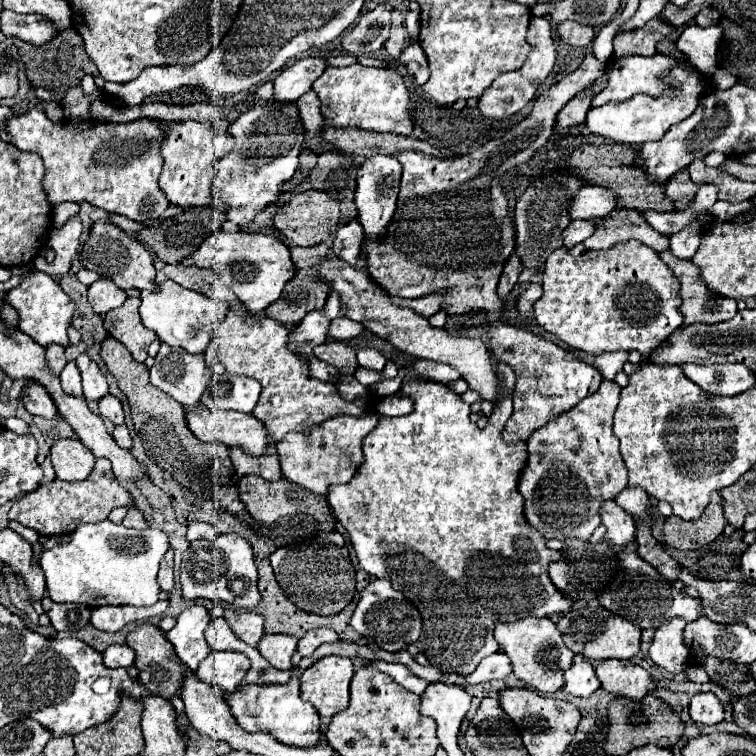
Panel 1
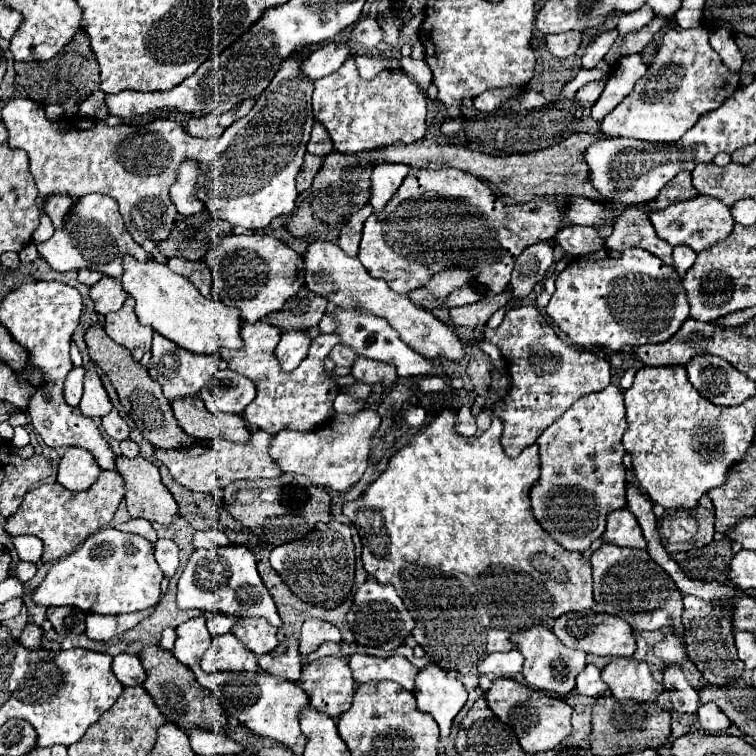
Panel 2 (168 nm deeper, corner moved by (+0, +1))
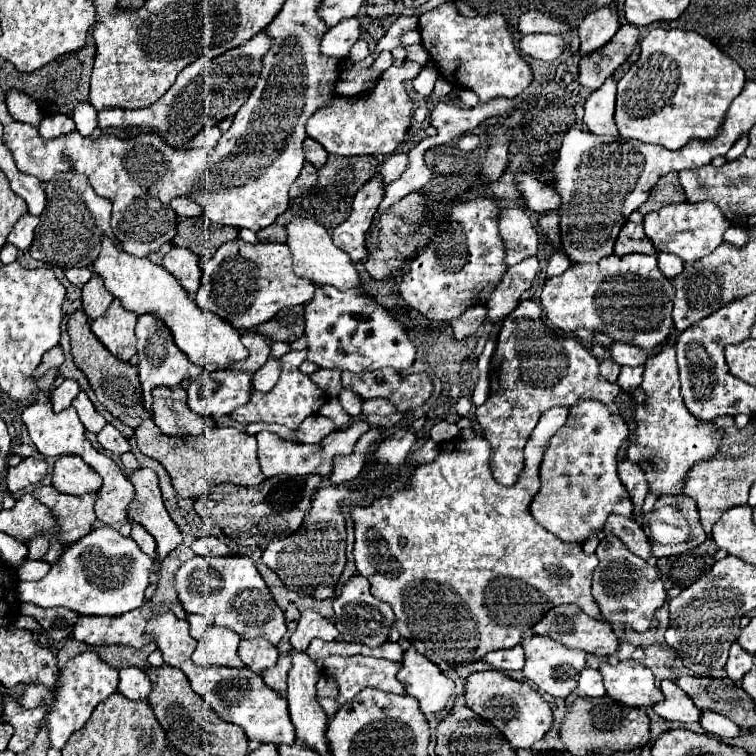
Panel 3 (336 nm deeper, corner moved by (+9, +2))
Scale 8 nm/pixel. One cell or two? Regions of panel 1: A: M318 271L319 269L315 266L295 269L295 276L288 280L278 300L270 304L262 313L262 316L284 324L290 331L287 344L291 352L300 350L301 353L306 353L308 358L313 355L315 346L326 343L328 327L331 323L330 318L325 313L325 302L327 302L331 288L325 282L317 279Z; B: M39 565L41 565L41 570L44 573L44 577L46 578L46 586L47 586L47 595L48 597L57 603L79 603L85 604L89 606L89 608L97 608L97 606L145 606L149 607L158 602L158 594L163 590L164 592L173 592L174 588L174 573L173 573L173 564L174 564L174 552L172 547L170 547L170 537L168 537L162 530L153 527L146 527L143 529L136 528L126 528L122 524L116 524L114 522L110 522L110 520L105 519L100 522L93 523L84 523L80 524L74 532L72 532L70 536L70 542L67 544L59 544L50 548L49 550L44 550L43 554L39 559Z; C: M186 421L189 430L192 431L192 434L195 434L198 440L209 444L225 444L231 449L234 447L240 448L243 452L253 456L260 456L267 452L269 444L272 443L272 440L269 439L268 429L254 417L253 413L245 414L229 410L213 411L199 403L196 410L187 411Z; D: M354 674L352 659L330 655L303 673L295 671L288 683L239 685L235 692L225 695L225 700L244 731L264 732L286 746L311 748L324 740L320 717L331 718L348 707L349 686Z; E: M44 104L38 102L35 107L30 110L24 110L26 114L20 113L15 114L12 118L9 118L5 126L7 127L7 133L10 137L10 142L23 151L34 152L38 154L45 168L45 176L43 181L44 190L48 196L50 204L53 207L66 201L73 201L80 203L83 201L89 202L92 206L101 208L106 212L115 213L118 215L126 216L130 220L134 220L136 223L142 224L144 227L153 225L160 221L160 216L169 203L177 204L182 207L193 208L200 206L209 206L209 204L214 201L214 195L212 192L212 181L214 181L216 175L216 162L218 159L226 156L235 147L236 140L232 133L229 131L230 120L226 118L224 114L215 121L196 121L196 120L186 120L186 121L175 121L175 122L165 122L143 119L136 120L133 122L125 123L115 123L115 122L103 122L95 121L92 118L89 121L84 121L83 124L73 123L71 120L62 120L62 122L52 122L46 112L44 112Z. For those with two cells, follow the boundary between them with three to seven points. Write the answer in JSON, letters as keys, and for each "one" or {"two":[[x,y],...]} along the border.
{"A":{"two":[[324,307],[312,309],[289,330]]},"B":{"two":[[171,547],[163,554],[158,564],[156,581],[160,590]]},"C":"one","D":{"two":[[301,673],[299,677],[299,695],[320,716]]},"E":{"two":[[162,124],[160,126],[162,136],[158,141],[162,165],[157,183],[169,202]]}}

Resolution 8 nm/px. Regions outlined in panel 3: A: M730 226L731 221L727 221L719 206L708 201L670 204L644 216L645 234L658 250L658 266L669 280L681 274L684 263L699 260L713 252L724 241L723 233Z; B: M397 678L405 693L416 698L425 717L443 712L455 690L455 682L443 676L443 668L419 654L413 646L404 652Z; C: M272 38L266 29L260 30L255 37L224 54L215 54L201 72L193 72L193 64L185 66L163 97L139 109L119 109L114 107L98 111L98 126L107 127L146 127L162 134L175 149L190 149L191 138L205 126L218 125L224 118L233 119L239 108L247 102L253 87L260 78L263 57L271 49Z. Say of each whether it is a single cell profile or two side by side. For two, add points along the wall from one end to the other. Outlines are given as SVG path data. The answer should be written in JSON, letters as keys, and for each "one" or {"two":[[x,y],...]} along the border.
{"A":{"two":[[658,252],[672,252],[684,262]]},"B":"one","C":"one"}

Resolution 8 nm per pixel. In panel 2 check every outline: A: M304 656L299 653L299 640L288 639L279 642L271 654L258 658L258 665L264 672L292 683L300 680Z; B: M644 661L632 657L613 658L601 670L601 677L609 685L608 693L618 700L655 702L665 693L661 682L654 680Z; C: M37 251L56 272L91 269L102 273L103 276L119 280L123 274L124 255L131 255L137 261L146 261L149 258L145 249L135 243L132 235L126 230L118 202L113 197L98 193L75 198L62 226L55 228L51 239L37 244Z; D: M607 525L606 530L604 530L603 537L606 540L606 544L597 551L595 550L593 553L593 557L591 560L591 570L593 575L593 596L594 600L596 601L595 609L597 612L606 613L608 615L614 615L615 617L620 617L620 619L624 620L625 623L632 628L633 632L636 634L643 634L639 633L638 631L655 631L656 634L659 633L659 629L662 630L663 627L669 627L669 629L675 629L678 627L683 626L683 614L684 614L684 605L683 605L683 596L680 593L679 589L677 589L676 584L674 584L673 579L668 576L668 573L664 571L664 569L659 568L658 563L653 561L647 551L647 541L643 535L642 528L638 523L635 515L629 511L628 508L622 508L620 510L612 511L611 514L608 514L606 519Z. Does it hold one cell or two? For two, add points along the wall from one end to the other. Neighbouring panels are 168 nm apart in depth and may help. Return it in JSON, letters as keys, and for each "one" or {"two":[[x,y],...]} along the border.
{"A":"one","B":"one","C":"one","D":{"two":[[606,543],[626,547],[646,550]]}}

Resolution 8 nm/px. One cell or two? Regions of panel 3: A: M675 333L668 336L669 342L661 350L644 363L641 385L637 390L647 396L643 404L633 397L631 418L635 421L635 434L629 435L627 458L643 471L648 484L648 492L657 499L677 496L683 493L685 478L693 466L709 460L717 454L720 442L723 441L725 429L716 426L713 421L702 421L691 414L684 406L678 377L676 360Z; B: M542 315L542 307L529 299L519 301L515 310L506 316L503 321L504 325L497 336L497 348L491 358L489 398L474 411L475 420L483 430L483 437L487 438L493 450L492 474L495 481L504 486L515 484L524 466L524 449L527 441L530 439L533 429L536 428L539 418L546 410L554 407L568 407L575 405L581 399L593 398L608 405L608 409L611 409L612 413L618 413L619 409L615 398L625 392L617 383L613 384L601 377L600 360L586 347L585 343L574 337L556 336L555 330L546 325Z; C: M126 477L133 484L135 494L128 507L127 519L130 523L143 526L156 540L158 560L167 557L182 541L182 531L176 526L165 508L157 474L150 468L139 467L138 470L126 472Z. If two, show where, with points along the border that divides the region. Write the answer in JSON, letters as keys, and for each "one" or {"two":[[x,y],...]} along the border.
{"A":"one","B":"one","C":"one"}

